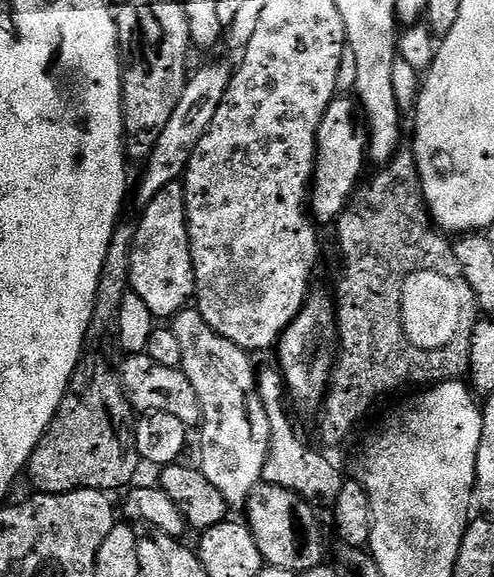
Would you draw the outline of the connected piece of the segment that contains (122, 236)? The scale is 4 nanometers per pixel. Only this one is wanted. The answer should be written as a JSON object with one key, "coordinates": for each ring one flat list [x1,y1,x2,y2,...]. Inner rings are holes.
{"coordinates":[[118,224,113,231,113,238,107,247,107,259,103,259,103,271,99,275,97,298,81,361,73,372,49,430,35,447,27,466,29,482,37,493,70,493,76,489,124,490,137,473,139,458,135,410,121,385,117,343,119,307,123,307,123,299,130,292,129,272,134,239,135,228,132,224]]}

